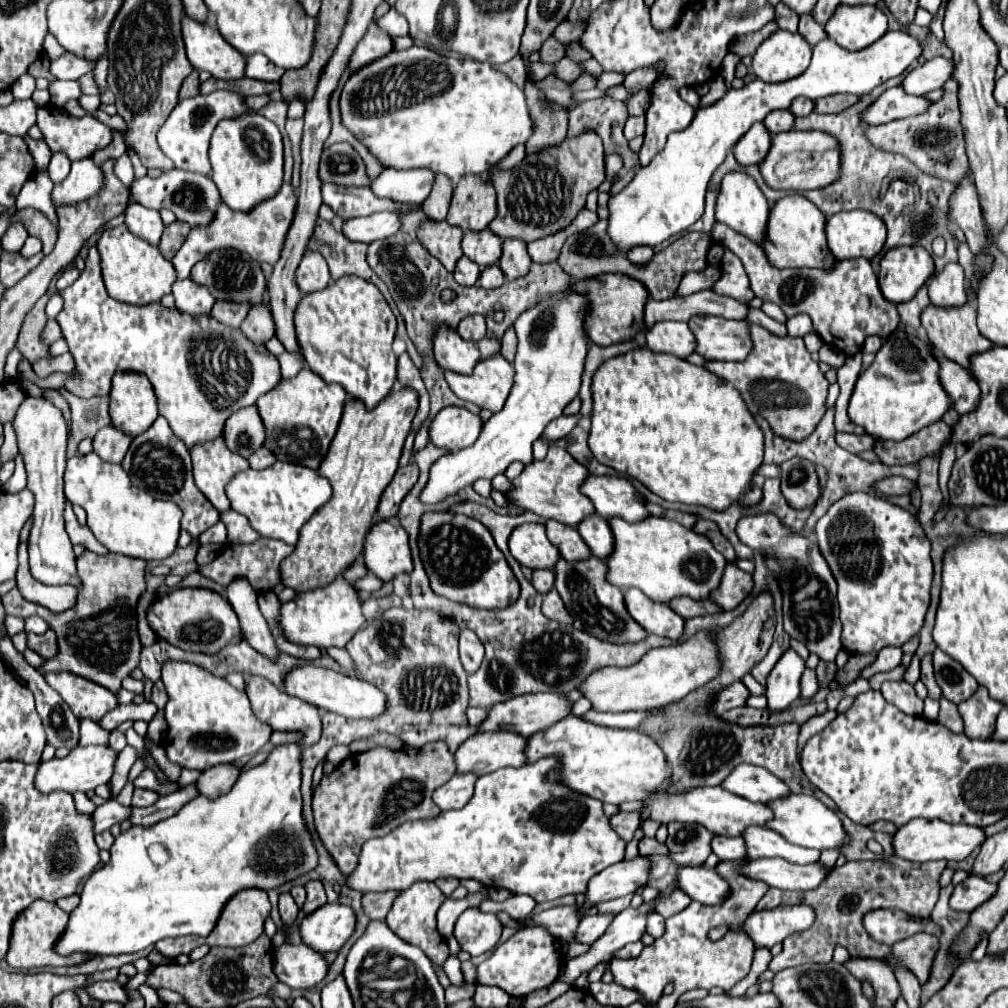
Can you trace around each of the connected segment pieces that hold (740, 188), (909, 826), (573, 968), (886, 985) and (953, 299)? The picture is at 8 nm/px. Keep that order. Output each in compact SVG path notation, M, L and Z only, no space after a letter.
M731 172L723 178L721 194L719 194L717 206L715 206L715 218L717 218L717 222L727 224L735 232L743 234L745 238L749 238L751 242L761 246L767 238L765 232L767 232L767 222L769 222L769 204L765 200L765 196L761 194L759 186L753 182L753 178L749 178L747 174L741 174L741 172Z
M913 818L905 826L897 828L897 832L893 834L893 850L895 850L895 856L901 856L913 862L927 862L927 860L941 860L941 858L963 860L973 852L977 844L983 844L983 840L985 840L985 834L977 826Z
M649 902L637 910L627 908L627 910L619 912L613 918L611 926L605 930L605 934L597 942L593 942L585 954L563 960L557 980L573 986L575 980L583 972L589 972L591 968L595 968L601 962L605 962L605 964L611 962L619 948L623 948L629 942L637 942L641 938L641 934L645 932L645 916L653 908L655 908L655 902Z
M851 956L845 962L845 968L857 980L871 982L871 986L875 990L873 1002L877 1006L893 1006L893 1002L901 994L899 984L893 974L893 968L887 958L859 958L859 956L855 958L855 956Z
M947 264L943 272L935 274L929 282L929 298L933 306L957 308L967 304L965 294L965 274L959 264Z

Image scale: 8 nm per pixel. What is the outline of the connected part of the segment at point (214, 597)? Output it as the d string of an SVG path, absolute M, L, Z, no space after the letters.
M175 588L169 594L165 594L161 600L153 602L147 612L147 620L151 628L167 640L169 644L181 648L181 650L193 650L193 652L205 652L215 654L221 648L225 648L229 642L241 638L241 626L239 620L221 594L207 590L207 588Z

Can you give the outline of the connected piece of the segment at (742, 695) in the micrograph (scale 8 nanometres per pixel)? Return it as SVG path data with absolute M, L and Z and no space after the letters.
M739 680L739 682L733 682L733 686L721 690L721 694L717 696L717 702L715 702L715 710L717 714L723 714L731 708L737 708L737 706L745 706L747 704L747 698L749 698L749 688Z

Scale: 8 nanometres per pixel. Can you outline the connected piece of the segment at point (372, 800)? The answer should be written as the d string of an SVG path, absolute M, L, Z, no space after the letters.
M445 742L427 744L417 758L381 746L351 754L329 776L323 776L313 792L317 836L337 862L339 870L349 874L357 864L357 854L365 840L385 836L407 820L435 818L441 810L431 800L431 794L453 774L453 754L447 750Z

